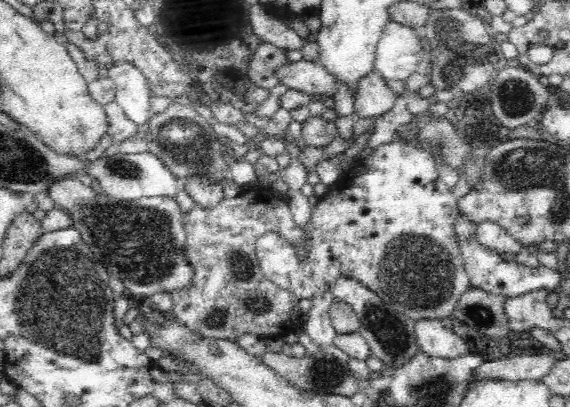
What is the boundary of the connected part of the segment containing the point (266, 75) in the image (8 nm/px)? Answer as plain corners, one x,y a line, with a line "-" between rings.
269,42
261,43
253,53
247,75
256,86
271,91
281,84
277,70
289,63
289,55
285,49
271,45

